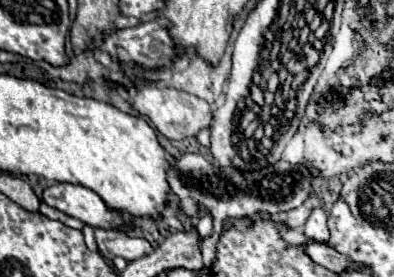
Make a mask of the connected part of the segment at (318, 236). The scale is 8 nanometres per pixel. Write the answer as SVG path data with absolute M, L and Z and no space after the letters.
M314 208L314 212L310 214L306 226L304 226L304 234L316 242L328 242L328 226L326 226L326 214L322 208Z

